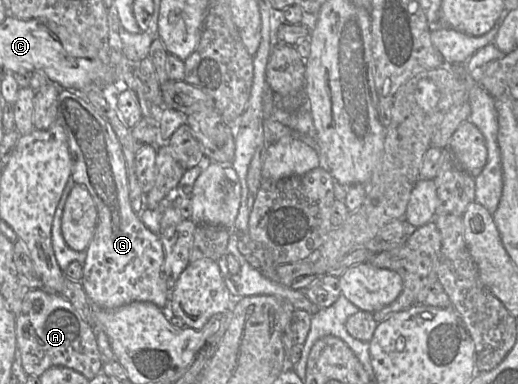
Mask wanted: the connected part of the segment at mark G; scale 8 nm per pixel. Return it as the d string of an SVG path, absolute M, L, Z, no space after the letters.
M63 89L57 99L57 120L68 138L72 159L72 178L91 194L97 210L97 224L86 249L81 283L89 300L102 308L115 309L134 301L148 301L163 309L169 303L169 288L163 271L164 249L158 234L151 232L130 204L124 156L119 141L107 119L85 100Z

